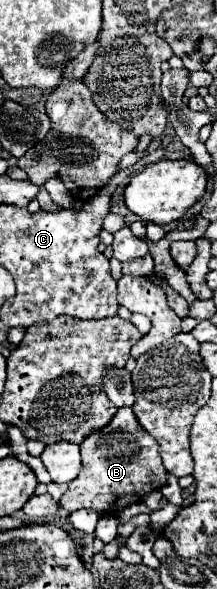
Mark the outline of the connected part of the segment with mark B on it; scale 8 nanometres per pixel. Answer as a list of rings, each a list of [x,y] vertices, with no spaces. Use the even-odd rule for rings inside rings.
[[[128,407],[118,409],[106,427],[84,437],[84,441],[80,443],[80,451],[80,473],[68,485],[68,491],[60,499],[60,507],[64,509],[64,513],[90,507],[96,509],[100,515],[116,515],[126,505],[138,503],[150,491],[160,489],[168,475],[162,465],[156,439],[140,427]]]

